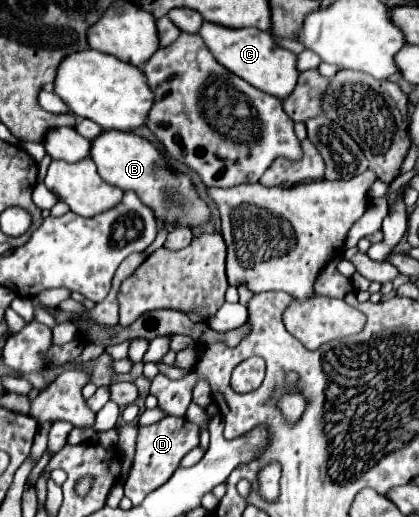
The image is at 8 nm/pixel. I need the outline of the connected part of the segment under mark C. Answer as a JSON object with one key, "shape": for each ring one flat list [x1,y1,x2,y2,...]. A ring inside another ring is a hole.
{"shape":[[203,22,203,28,199,30,199,34,203,36,205,44,209,46,217,62,221,62,227,70,231,70,233,74,237,74,239,78,255,86,257,90,263,90,279,100,285,100,293,92,299,78,299,70,295,68,297,54,281,48,269,32,249,34,249,28,229,30,211,22]]}

